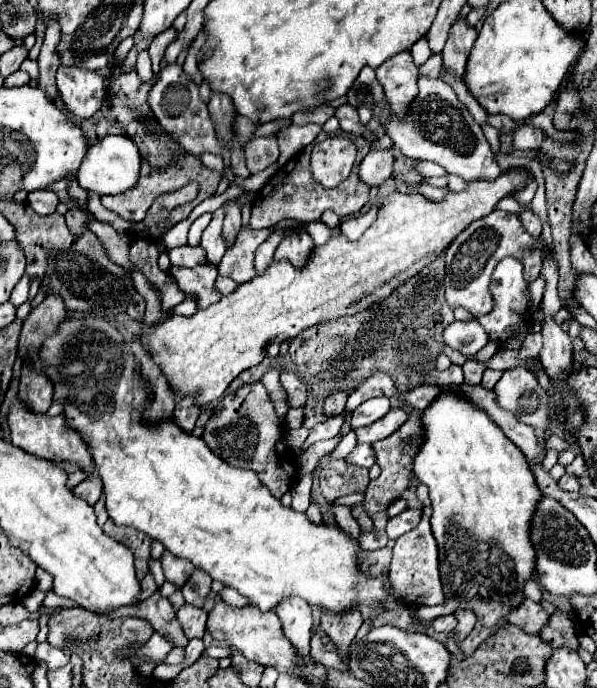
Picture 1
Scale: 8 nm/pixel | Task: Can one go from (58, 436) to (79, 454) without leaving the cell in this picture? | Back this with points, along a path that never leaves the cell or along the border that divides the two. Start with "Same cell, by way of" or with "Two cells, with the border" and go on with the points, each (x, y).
Same cell, by way of (75, 455)

